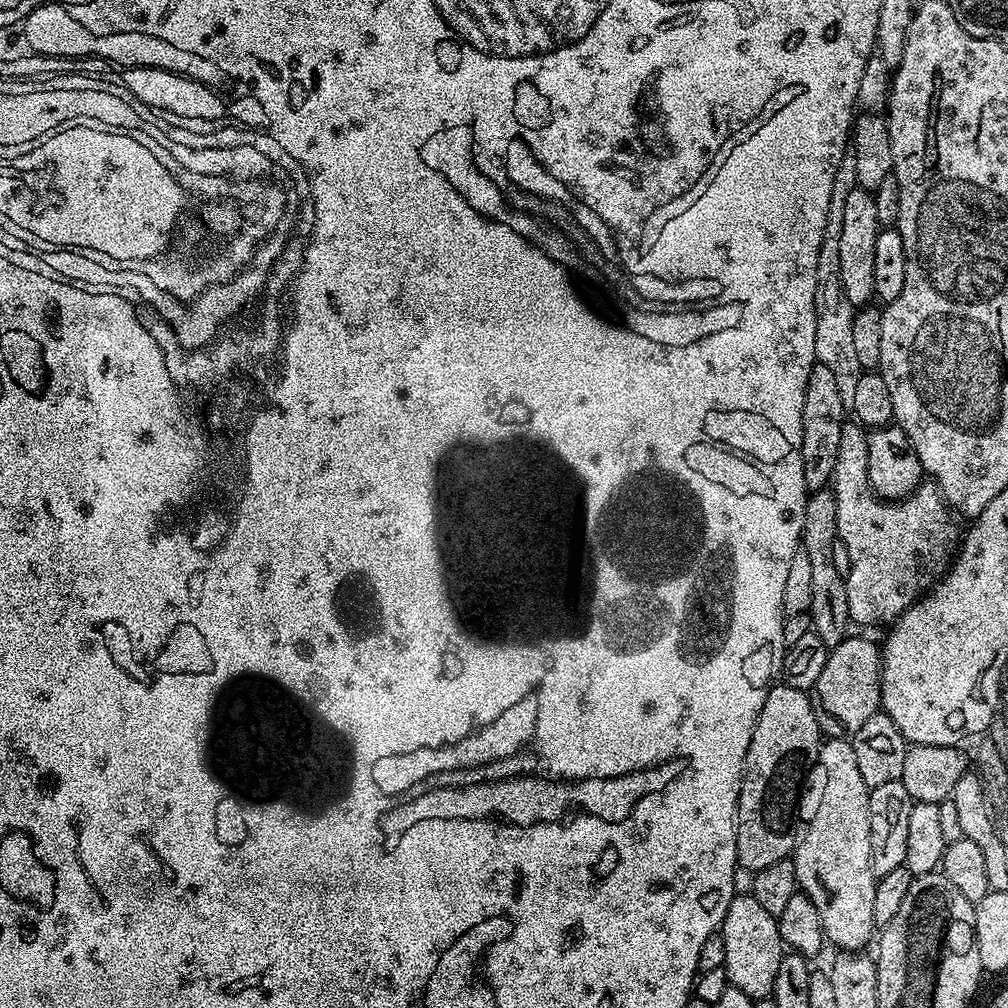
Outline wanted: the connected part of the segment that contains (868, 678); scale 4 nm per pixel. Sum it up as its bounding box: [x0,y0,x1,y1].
[810,634,882,738]

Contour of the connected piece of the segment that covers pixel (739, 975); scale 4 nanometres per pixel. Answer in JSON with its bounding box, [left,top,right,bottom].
[718,894,786,1001]

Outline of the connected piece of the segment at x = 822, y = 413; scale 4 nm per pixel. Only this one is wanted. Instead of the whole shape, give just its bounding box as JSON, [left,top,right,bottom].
[800,364,846,493]

